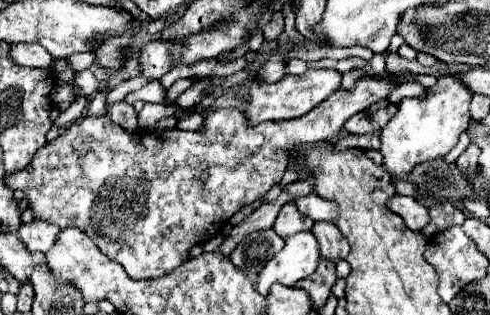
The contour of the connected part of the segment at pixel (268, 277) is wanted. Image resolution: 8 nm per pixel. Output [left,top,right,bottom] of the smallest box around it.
[257,232,321,298]

